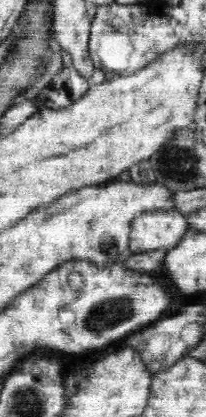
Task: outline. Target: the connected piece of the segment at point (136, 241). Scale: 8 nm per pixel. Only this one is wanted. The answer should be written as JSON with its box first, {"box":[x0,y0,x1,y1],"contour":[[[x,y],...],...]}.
{"box":[128,209,189,254],"contour":[[[176,209],[143,212],[130,225],[128,249],[133,254],[173,249],[189,231],[187,216]]]}

